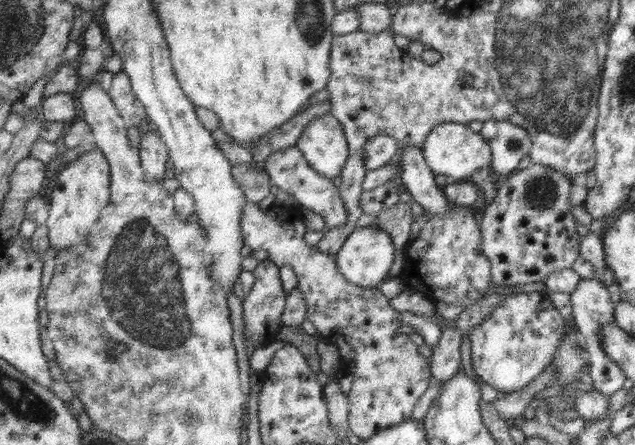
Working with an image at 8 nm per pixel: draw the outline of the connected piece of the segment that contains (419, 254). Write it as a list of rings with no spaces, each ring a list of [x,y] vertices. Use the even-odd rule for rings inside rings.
[[[456,203],[453,206],[454,209],[442,215],[442,219],[428,216],[427,222],[417,227],[411,241],[398,252],[396,273],[399,283],[422,293],[432,303],[440,302],[464,307],[476,302],[478,298],[490,291],[492,286],[490,264],[481,250],[481,233],[478,233],[478,225],[472,213],[460,204]]]

